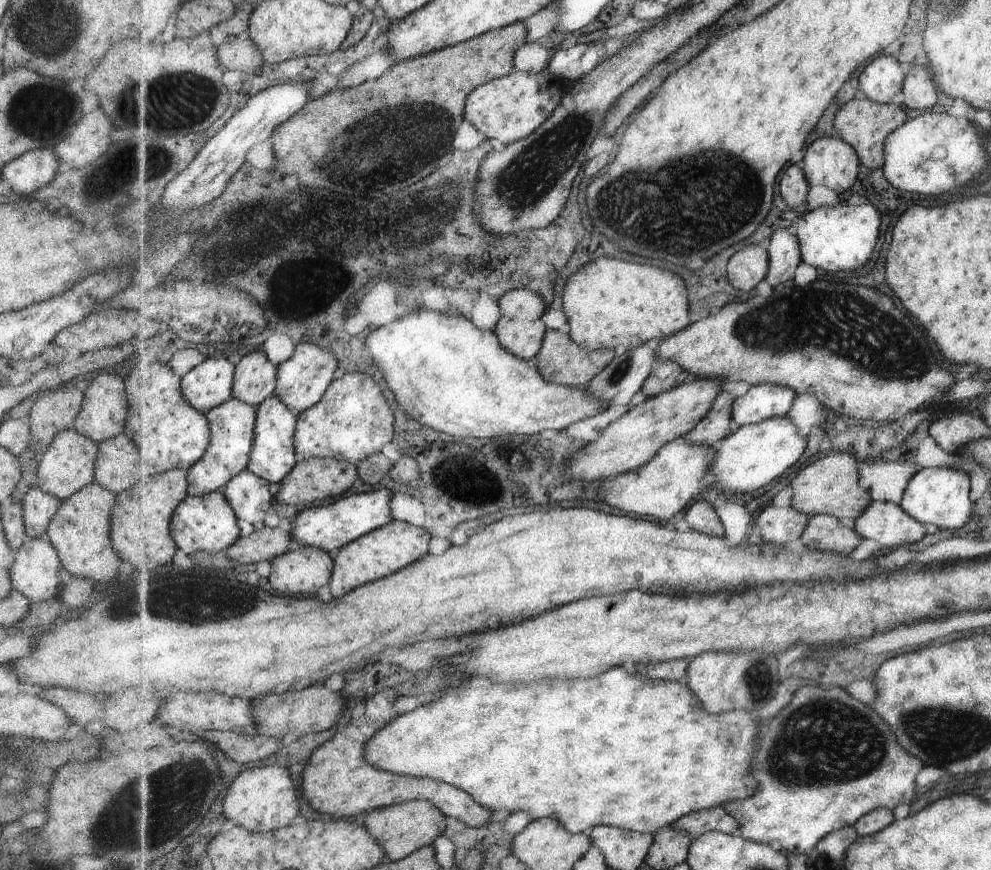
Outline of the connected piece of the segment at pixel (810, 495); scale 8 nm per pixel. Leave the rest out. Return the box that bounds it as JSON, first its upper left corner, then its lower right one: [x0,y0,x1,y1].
[789,453,873,524]

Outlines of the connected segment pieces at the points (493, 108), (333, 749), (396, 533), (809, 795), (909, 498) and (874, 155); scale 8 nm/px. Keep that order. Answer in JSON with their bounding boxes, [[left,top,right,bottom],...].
[[464,69,567,145],[301,687,494,828],[330,519,432,598],[672,686,923,853],[901,467,974,529],[834,99,909,171]]

